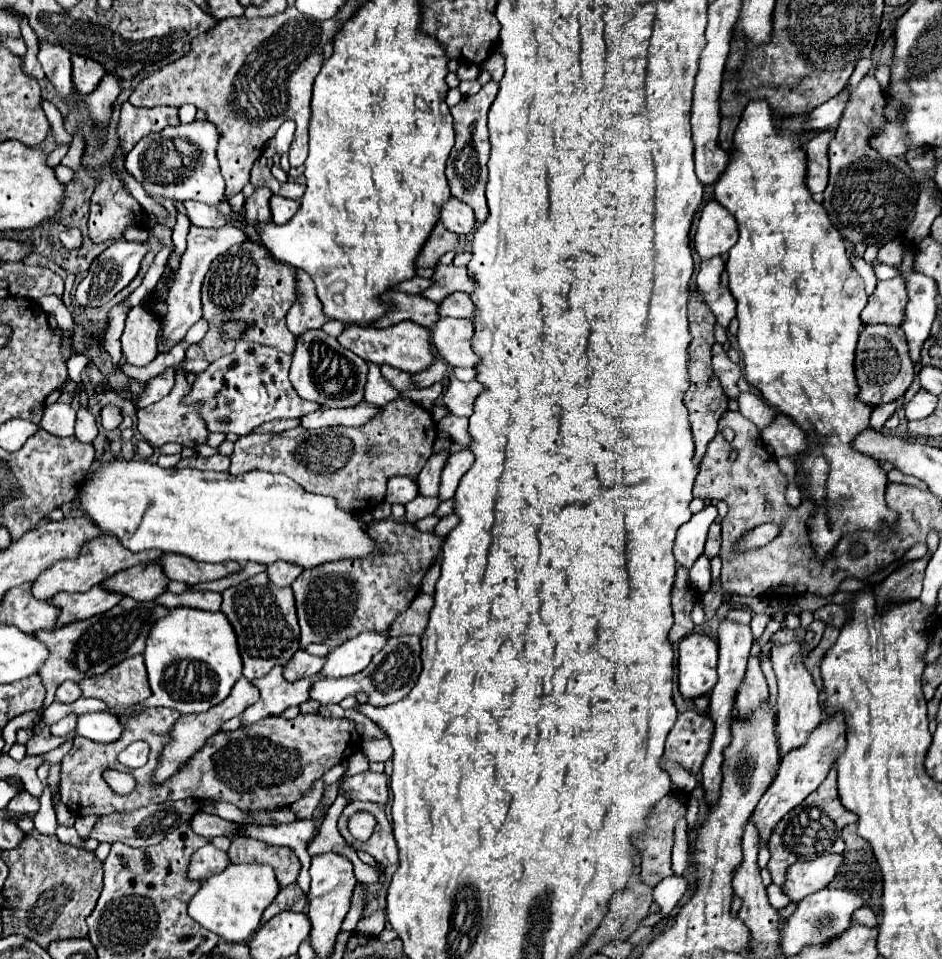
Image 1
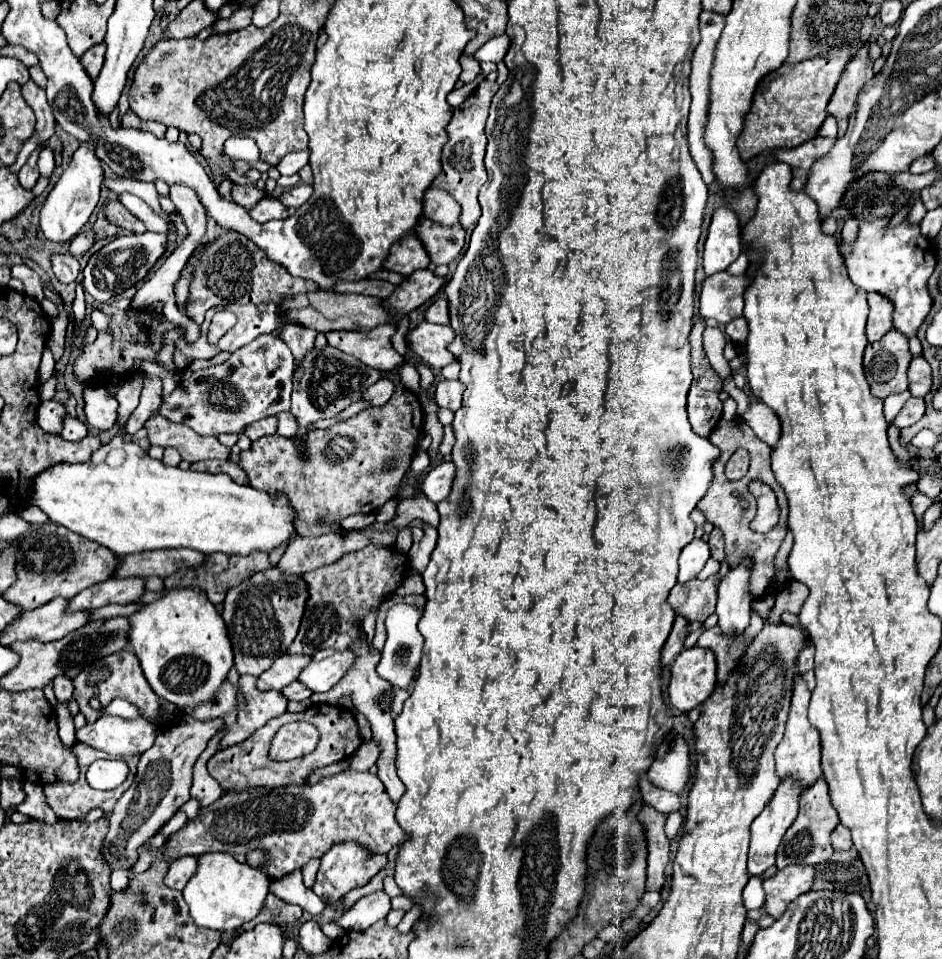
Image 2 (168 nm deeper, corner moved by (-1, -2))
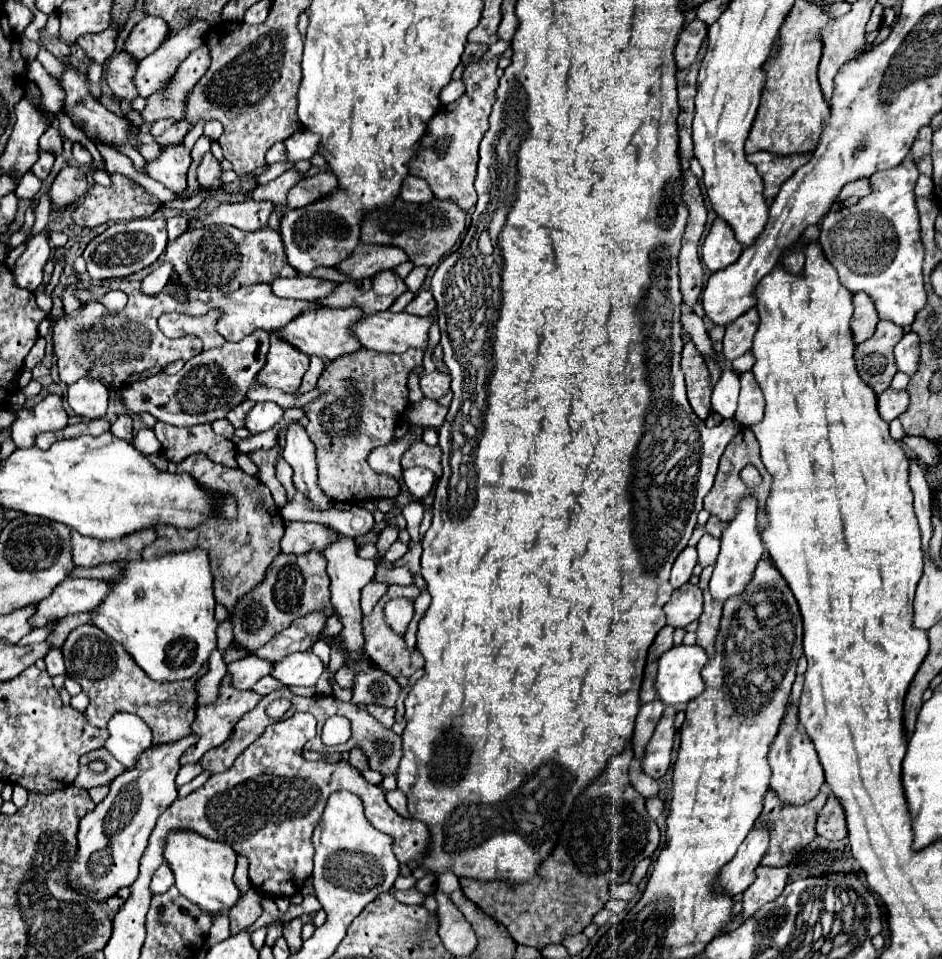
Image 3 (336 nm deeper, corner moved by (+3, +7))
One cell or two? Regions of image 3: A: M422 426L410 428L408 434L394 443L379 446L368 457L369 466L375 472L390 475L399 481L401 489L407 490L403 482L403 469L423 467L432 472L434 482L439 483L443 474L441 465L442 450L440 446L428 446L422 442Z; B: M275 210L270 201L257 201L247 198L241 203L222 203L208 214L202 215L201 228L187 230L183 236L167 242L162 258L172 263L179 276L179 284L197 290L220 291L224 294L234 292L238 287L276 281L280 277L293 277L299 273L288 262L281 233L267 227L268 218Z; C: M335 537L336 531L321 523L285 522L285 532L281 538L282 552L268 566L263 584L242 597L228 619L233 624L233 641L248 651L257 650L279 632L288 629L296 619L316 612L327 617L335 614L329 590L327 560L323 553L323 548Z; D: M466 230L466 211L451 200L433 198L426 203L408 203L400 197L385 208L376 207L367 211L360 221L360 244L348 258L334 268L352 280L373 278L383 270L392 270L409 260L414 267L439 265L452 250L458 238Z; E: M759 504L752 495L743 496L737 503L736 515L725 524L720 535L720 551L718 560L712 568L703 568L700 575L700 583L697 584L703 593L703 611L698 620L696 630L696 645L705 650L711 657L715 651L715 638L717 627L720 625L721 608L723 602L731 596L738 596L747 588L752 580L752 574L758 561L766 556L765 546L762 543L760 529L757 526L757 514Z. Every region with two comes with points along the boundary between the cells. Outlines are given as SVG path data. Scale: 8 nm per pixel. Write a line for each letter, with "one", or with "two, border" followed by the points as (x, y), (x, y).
A: two, border (420, 439), (413, 440), (402, 452), (399, 462), (403, 468)
B: two, border (202, 227), (212, 224), (226, 224), (246, 231), (254, 231), (264, 226), (266, 227)
C: two, border (282, 551), (301, 553), (313, 548), (322, 552)
D: two, border (360, 243), (397, 246), (409, 259)
E: two, border (712, 568), (708, 580), (708, 589), (722, 603)

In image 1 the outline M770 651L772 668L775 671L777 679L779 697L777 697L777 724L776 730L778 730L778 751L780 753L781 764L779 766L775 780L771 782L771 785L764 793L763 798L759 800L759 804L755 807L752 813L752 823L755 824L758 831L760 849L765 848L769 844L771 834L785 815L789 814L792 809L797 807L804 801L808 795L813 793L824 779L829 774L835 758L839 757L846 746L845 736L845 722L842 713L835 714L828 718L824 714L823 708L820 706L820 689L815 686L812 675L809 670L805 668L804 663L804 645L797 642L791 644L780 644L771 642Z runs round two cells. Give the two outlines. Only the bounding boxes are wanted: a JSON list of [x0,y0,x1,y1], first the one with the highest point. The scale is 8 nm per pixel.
[[770,642,825,758],[751,713,845,849]]

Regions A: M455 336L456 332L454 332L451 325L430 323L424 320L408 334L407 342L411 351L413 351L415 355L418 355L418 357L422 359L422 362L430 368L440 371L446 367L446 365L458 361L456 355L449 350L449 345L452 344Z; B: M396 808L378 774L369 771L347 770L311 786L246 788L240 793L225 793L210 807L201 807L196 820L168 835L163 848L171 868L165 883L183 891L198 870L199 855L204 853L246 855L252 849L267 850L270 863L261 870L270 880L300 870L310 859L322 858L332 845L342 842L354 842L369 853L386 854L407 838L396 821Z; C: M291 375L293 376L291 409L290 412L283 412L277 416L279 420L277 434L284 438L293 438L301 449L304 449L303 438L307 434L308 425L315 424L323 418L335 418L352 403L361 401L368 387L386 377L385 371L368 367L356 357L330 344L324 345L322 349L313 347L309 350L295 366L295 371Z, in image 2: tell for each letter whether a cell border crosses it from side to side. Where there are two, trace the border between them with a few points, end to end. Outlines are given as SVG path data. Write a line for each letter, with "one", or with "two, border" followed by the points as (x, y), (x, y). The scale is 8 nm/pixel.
A: one
B: two, border (198, 856), (194, 854), (182, 855), (171, 862)
C: two, border (291, 412), (299, 424), (294, 439)

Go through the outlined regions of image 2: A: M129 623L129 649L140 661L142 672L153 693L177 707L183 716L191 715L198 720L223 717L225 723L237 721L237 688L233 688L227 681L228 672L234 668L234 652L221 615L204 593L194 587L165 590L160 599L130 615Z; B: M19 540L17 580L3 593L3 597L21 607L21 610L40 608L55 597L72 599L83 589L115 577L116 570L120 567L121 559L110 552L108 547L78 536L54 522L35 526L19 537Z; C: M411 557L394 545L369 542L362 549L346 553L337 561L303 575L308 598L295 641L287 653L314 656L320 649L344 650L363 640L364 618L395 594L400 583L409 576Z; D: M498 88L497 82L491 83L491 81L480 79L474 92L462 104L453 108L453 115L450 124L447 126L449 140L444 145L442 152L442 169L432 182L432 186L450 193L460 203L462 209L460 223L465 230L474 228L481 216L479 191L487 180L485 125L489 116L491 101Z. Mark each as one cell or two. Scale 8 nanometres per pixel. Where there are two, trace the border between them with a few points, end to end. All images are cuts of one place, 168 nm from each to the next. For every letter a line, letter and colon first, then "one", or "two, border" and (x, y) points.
A: two, border (226, 680), (219, 687), (213, 701), (202, 702), (191, 714)
B: one
C: one
D: one

